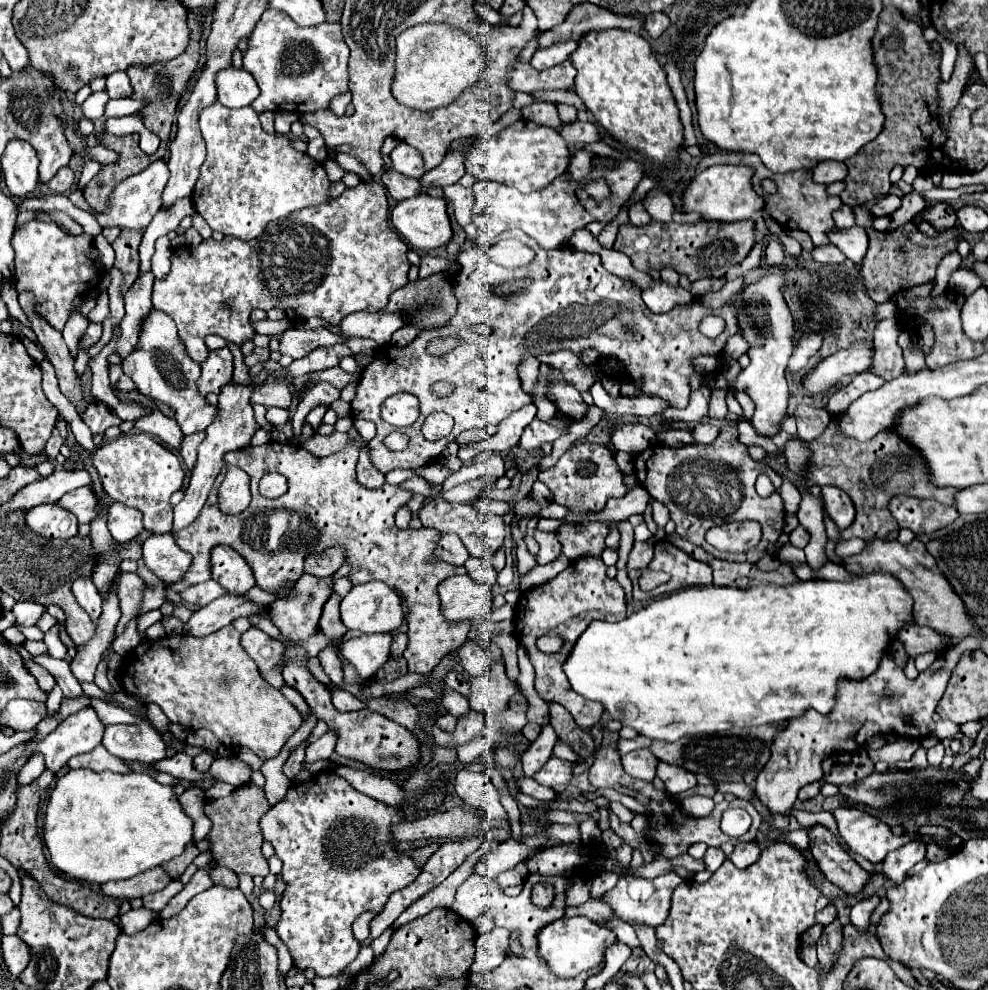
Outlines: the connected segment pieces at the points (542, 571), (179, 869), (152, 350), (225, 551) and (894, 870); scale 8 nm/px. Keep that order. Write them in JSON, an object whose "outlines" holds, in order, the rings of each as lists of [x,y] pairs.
{"outlines":[[[[560,555],[558,559],[554,559],[552,563],[544,565],[544,567],[538,567],[538,565],[536,565],[534,569],[530,569],[526,575],[520,577],[520,589],[522,589],[522,591],[534,589],[534,587],[538,587],[538,585],[542,585],[542,583],[554,579],[554,577],[556,577],[560,571],[564,571],[568,565],[570,565],[570,561],[568,561],[564,555]]],[[[190,845],[180,857],[176,857],[176,859],[170,859],[168,863],[164,863],[162,867],[164,867],[164,871],[172,877],[172,879],[178,879],[182,873],[184,873],[184,869],[194,861],[194,857],[198,855],[200,851],[194,847],[194,845]]],[[[152,309],[148,319],[144,319],[140,331],[140,343],[136,351],[132,351],[128,357],[122,359],[122,371],[136,383],[138,393],[150,399],[164,401],[174,409],[176,413],[174,419],[184,435],[192,435],[206,429],[216,417],[216,407],[208,405],[196,389],[196,379],[200,377],[200,365],[188,359],[184,345],[180,343],[180,337],[176,333],[176,325],[162,311]]],[[[218,545],[212,549],[212,579],[228,593],[236,595],[242,595],[256,585],[248,563],[228,545]]],[[[910,841],[906,843],[904,847],[888,853],[888,857],[884,859],[882,867],[884,867],[884,873],[886,877],[894,883],[894,885],[900,885],[908,871],[926,857],[926,845],[920,843],[920,841]]]]}

